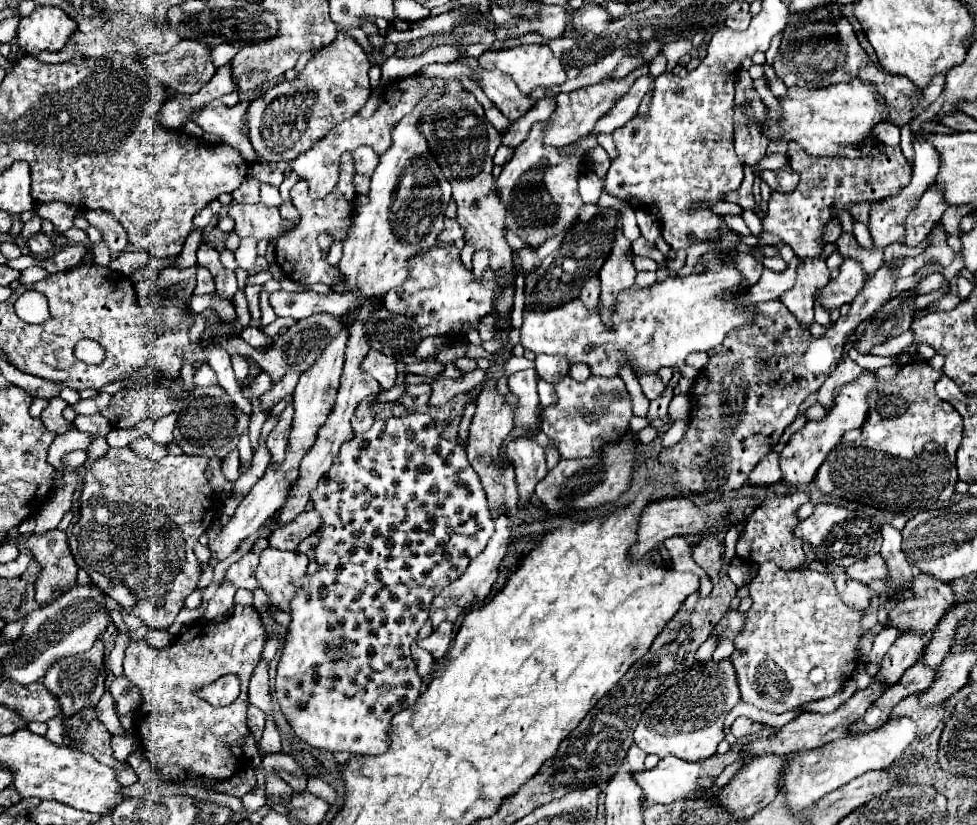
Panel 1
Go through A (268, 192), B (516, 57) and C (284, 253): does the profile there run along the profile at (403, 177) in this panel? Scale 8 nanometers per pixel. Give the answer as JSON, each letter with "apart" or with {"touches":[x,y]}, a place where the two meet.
{"A":"apart","B":"apart","C":{"touches":[351,225]}}

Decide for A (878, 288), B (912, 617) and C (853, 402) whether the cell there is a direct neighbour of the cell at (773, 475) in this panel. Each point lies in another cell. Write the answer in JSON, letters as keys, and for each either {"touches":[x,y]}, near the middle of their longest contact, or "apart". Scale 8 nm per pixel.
{"A":{"touches":[757,465]},"B":"apart","C":{"touches":[779,466]}}

